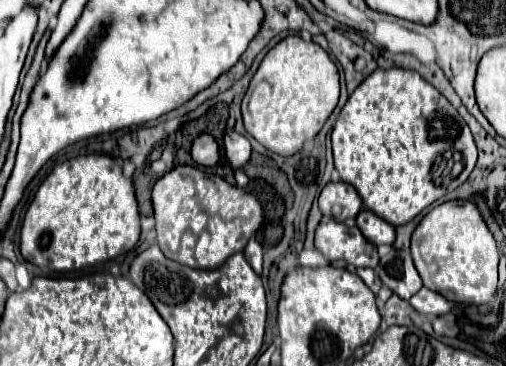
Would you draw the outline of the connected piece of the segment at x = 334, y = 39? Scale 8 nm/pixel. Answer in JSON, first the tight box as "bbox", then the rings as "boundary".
{"bbox":[326,32,378,94],"boundary":[[[332,32],[326,36],[332,54],[336,56],[336,60],[340,62],[342,70],[344,70],[344,78],[346,78],[346,88],[348,94],[354,92],[354,88],[378,66],[376,60],[358,44],[350,42],[348,38],[344,38],[338,32]]]}

